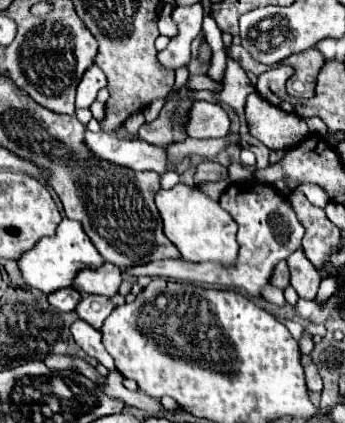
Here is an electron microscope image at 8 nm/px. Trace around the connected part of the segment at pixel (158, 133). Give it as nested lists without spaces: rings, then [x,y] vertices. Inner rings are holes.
[[[186,90],[176,92],[166,106],[160,110],[160,116],[150,122],[150,124],[142,124],[140,130],[136,132],[138,140],[146,140],[154,146],[162,146],[166,148],[170,142],[176,140],[184,140],[184,126],[186,126],[186,116],[190,110],[192,100],[188,98],[190,94]]]

